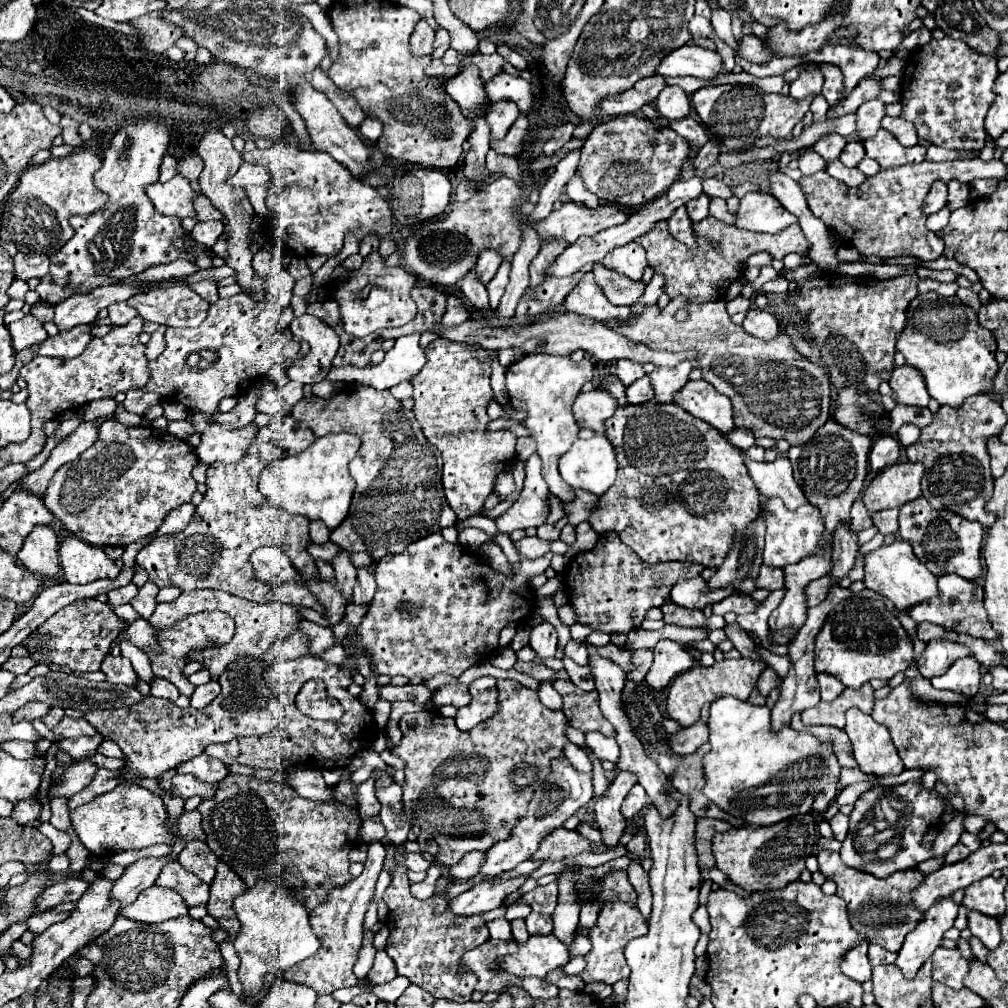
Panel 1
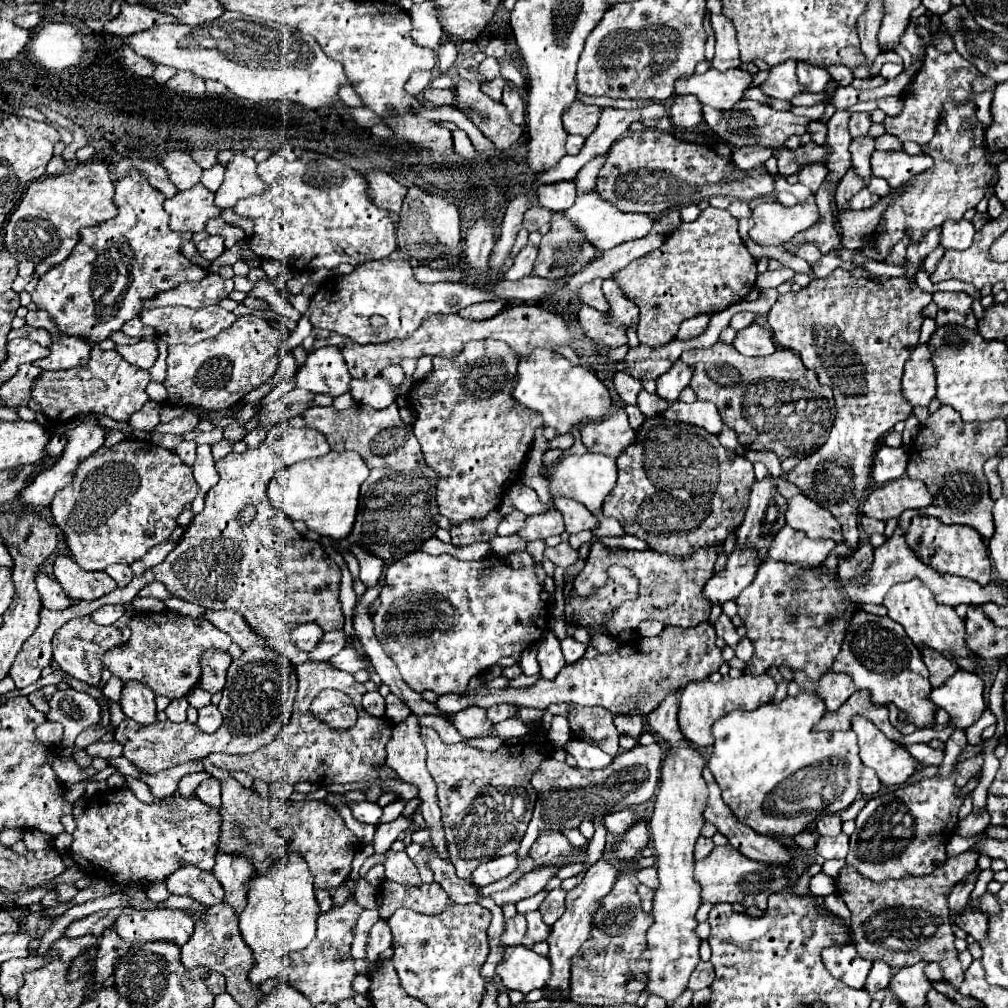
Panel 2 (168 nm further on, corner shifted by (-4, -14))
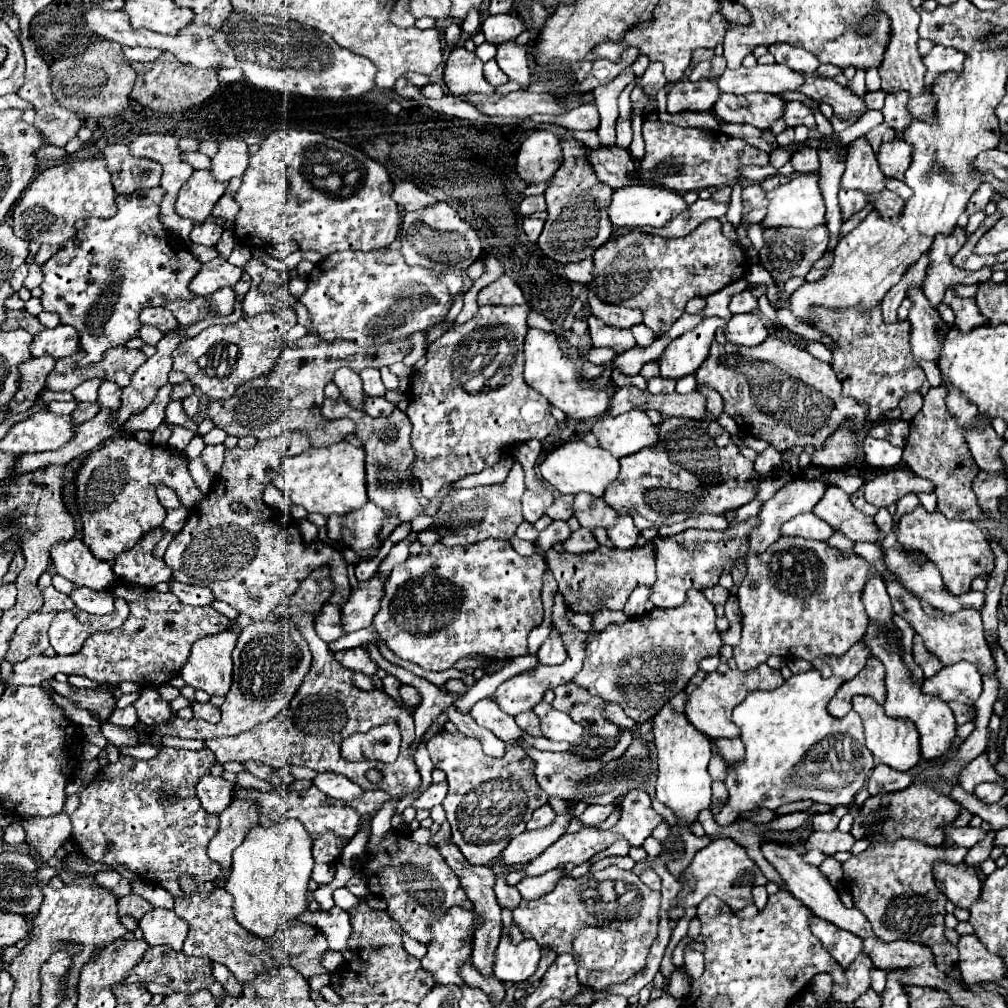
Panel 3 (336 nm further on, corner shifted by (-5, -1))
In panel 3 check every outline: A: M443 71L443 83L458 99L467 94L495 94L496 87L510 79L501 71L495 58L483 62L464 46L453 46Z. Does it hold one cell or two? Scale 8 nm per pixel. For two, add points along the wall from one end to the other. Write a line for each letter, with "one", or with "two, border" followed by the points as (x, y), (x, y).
A: two, border (484, 62), (483, 75), (495, 87)

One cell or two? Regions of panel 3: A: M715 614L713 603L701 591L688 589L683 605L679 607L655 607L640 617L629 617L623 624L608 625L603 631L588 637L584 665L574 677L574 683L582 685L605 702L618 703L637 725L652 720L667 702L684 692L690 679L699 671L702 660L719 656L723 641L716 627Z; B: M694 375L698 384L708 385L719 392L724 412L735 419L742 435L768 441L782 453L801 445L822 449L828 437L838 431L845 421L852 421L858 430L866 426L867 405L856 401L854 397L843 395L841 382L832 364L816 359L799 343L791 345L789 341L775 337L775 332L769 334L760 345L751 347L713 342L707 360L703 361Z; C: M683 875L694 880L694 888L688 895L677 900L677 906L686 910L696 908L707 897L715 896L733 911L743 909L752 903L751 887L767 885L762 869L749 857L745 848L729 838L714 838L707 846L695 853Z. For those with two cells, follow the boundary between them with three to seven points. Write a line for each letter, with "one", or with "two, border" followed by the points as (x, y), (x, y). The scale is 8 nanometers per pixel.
A: one
B: one
C: one

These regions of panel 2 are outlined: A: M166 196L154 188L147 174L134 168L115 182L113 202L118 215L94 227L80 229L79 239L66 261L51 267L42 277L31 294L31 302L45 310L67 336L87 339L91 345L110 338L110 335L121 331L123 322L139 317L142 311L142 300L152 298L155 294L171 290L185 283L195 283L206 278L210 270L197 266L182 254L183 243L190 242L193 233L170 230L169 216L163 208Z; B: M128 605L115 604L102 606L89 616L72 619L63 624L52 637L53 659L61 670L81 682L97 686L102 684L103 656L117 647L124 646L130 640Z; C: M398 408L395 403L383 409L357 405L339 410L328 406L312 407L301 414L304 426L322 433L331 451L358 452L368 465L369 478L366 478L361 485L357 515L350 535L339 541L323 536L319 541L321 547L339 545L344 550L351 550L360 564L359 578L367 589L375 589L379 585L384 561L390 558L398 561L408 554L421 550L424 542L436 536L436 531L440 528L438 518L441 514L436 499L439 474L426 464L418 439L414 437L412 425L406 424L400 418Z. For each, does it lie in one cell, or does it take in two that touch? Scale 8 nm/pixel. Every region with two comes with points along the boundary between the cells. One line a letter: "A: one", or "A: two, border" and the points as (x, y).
A: one
B: two, border (126, 613), (106, 625), (98, 624), (91, 615)
C: two, border (350, 549), (352, 547), (362, 548), (383, 561)

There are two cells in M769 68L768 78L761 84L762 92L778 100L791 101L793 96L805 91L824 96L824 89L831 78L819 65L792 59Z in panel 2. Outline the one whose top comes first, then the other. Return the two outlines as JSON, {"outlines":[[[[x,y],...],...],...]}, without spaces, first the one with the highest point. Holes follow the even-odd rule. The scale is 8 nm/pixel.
{"outlines":[[[[788,59],[785,62],[770,65],[768,78],[761,84],[762,92],[771,98],[791,101],[793,96],[804,93],[796,75],[797,60]]],[[[797,61],[796,75],[799,85],[810,94],[824,96],[824,89],[830,80],[830,74],[819,65]]]]}

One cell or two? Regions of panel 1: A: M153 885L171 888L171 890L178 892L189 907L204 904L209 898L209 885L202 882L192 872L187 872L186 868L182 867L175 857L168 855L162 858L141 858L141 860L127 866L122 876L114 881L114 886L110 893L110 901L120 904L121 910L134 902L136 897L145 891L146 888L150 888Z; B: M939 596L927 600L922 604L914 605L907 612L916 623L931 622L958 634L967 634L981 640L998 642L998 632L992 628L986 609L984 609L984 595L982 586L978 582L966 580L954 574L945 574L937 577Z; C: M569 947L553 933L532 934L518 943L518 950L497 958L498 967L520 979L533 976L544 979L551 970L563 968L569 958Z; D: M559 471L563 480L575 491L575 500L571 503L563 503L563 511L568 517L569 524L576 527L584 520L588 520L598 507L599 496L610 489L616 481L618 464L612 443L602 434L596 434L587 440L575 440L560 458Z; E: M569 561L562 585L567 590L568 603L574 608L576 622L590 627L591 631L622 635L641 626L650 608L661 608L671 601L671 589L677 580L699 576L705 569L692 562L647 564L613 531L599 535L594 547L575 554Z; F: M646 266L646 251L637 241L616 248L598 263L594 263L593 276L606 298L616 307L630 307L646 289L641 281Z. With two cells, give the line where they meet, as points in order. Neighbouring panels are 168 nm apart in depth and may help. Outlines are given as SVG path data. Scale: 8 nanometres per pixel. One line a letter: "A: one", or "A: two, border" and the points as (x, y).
A: two, border (175, 858), (161, 868), (155, 879), (155, 884)
B: one
C: one
D: two, border (574, 490), (585, 489), (598, 497)
E: one
F: two, border (602, 261), (606, 267), (618, 274), (626, 275), (634, 281), (640, 281)

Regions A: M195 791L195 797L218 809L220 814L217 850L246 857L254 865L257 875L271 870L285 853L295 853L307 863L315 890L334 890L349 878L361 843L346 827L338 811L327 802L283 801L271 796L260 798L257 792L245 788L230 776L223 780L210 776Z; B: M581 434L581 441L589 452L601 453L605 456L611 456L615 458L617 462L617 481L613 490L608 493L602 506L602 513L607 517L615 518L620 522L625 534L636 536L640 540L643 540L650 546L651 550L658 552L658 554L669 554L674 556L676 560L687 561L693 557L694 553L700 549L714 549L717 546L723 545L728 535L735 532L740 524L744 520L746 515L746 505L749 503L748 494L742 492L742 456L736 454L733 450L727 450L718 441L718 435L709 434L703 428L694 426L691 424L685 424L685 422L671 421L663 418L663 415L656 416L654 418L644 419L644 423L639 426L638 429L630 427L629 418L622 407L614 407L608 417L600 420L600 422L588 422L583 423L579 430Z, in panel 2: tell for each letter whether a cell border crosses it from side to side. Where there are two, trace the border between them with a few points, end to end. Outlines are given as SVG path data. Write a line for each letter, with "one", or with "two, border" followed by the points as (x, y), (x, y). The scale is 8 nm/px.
A: two, border (219, 780), (221, 786), (219, 788), (219, 809)
B: two, border (635, 429), (634, 440), (616, 458)

